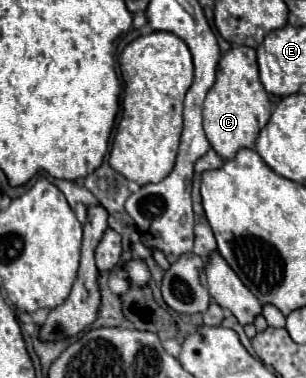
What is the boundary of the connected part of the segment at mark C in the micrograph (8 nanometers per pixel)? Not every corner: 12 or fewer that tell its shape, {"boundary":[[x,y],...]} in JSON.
{"boundary":[[255,49],[223,53],[203,103],[211,147],[253,149],[271,117]]}

